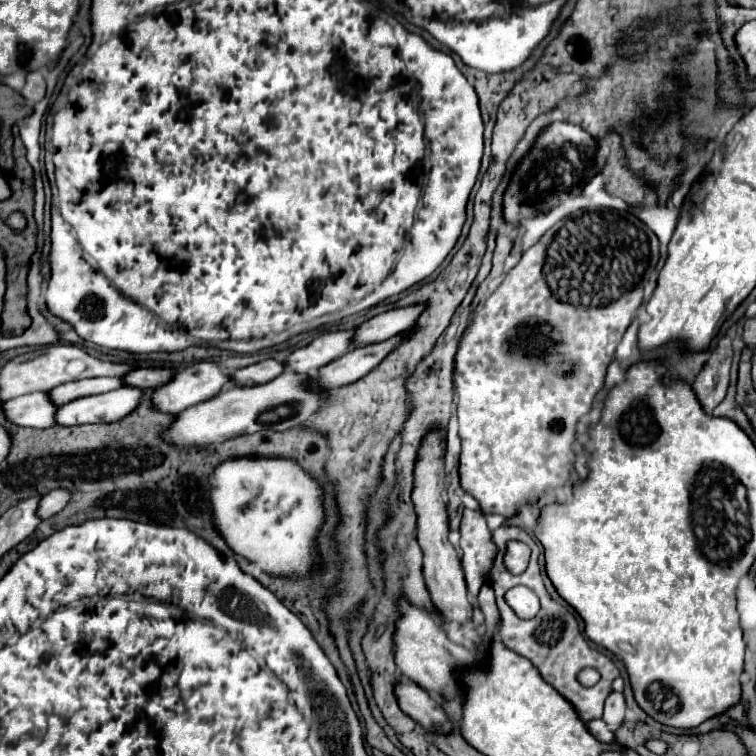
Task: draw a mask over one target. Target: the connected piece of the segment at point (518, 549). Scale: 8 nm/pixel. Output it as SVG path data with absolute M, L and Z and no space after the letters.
M510 542L508 544L508 552L504 556L506 560L506 568L512 574L522 574L524 568L528 566L528 558L530 558L530 548L522 542Z

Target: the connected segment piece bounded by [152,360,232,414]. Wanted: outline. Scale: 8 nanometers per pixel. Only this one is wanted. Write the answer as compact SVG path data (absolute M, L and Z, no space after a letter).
M196 362L182 368L168 384L158 388L152 394L152 402L156 402L156 408L162 412L180 414L188 406L214 398L230 382L232 376L222 372L216 362Z

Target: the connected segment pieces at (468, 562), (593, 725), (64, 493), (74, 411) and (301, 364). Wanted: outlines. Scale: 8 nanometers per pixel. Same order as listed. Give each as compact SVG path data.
M464 510L460 522L460 548L462 548L462 570L466 586L472 596L478 596L480 588L488 580L494 562L492 532L486 526L486 518L480 512Z
M592 720L588 722L588 730L600 740L600 742L606 742L610 746L616 744L616 738L614 738L614 732L608 728L608 724L604 720Z
M52 490L48 492L42 502L40 502L40 518L52 518L54 514L58 514L66 504L68 504L68 498L72 494L68 494L68 490Z
M122 386L120 390L78 398L58 408L56 422L60 426L74 424L96 424L96 422L118 422L140 406L144 390L136 386Z
M356 328L322 334L316 340L312 340L308 346L294 350L286 358L286 366L298 374L314 374L316 370L324 368L328 362L352 350L352 334L356 334Z

